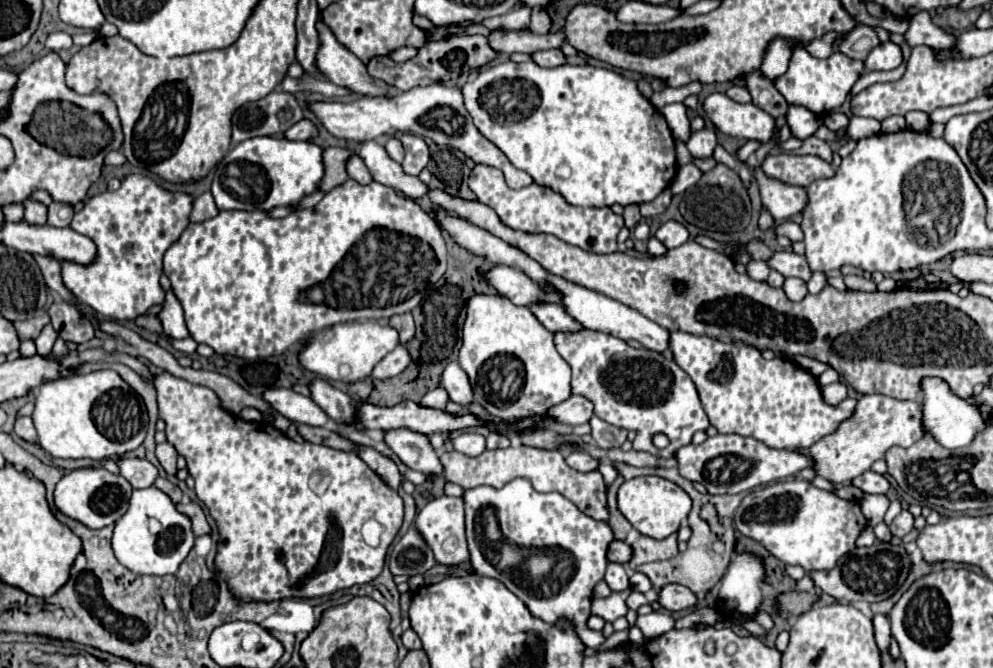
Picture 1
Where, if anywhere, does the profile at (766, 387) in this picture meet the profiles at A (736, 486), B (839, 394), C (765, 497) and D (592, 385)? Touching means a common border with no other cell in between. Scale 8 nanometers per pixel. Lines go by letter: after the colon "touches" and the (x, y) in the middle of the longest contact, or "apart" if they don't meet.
A: touches (760, 440)
B: touches (831, 403)
C: apart
D: touches (695, 387)

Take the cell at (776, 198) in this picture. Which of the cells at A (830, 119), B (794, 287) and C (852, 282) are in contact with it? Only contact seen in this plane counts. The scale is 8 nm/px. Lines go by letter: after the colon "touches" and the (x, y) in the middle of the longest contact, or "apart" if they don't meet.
A: apart
B: apart
C: apart

